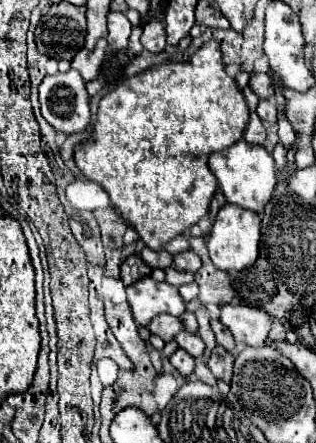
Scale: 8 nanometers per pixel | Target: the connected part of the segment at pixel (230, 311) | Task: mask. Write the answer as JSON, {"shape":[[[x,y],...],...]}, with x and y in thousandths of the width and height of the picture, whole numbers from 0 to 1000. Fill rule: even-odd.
{"shape":[[[709,688],[696,725],[741,752],[747,774],[797,783],[829,783],[861,738],[861,716],[791,688]]]}

